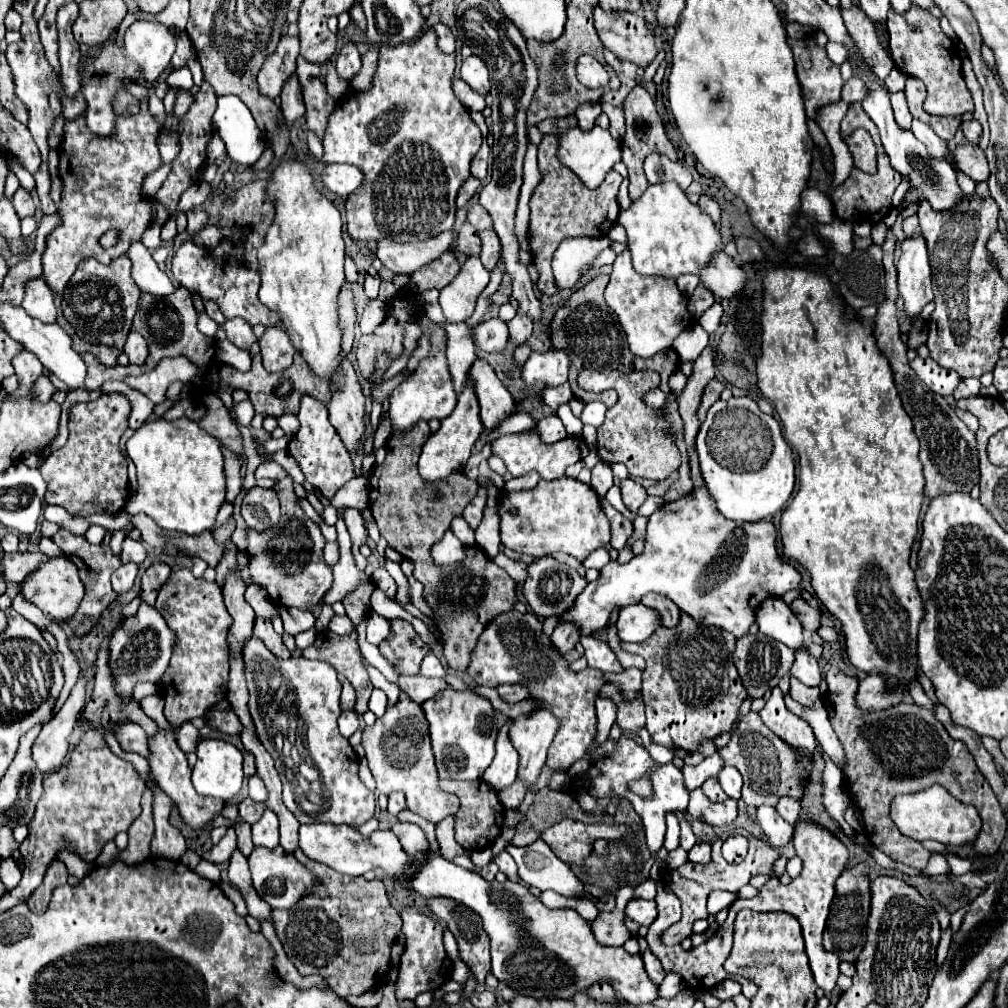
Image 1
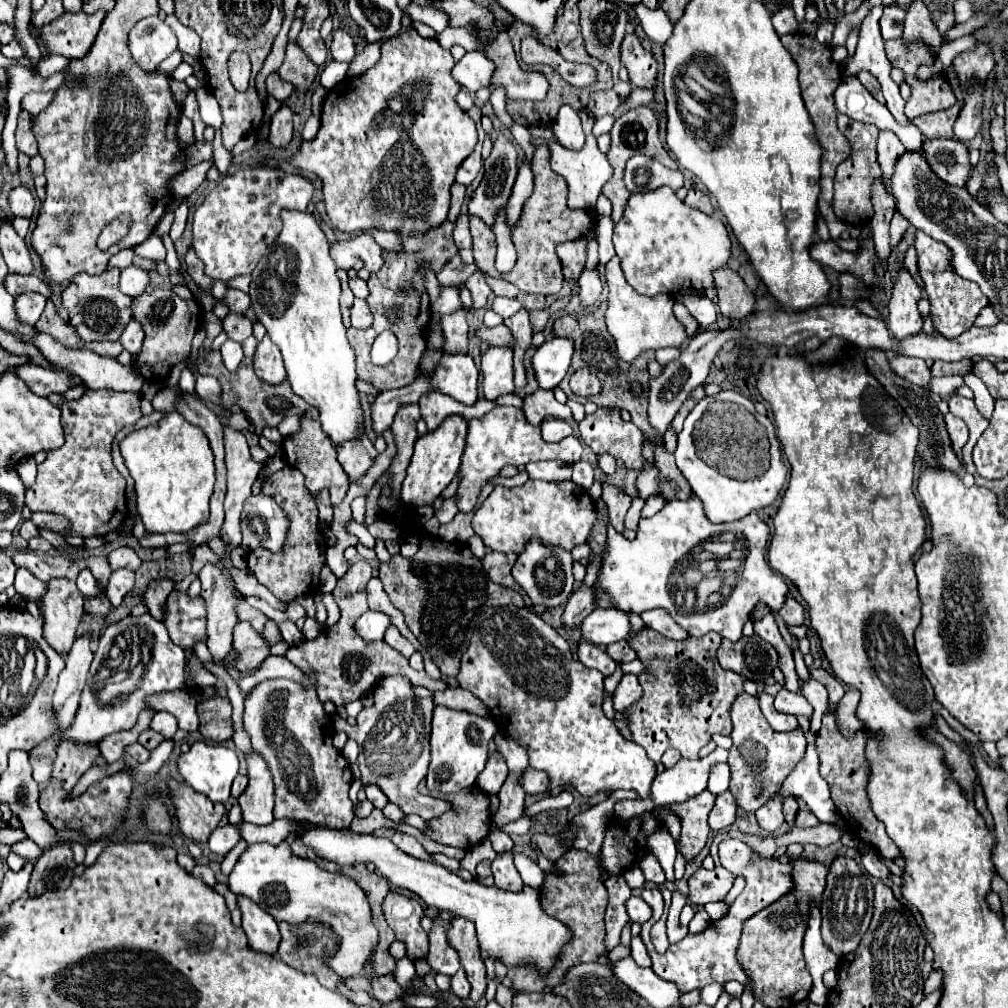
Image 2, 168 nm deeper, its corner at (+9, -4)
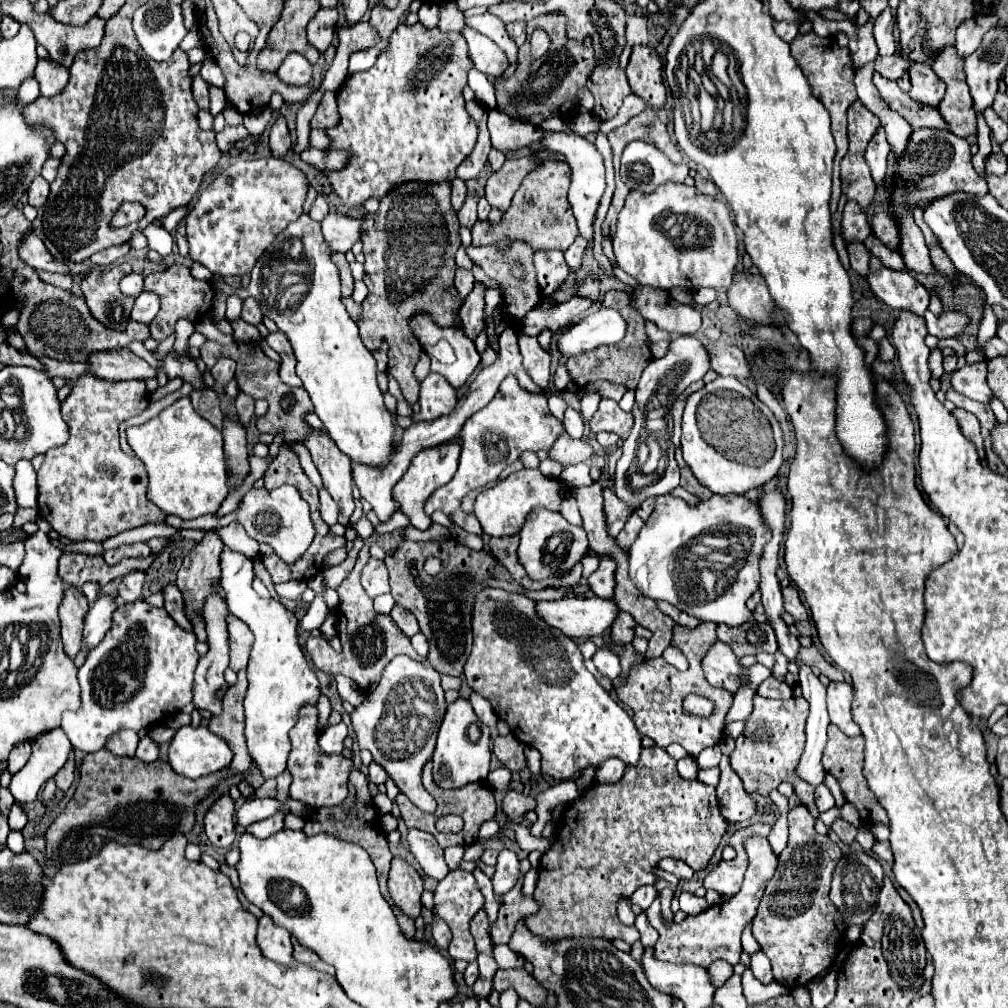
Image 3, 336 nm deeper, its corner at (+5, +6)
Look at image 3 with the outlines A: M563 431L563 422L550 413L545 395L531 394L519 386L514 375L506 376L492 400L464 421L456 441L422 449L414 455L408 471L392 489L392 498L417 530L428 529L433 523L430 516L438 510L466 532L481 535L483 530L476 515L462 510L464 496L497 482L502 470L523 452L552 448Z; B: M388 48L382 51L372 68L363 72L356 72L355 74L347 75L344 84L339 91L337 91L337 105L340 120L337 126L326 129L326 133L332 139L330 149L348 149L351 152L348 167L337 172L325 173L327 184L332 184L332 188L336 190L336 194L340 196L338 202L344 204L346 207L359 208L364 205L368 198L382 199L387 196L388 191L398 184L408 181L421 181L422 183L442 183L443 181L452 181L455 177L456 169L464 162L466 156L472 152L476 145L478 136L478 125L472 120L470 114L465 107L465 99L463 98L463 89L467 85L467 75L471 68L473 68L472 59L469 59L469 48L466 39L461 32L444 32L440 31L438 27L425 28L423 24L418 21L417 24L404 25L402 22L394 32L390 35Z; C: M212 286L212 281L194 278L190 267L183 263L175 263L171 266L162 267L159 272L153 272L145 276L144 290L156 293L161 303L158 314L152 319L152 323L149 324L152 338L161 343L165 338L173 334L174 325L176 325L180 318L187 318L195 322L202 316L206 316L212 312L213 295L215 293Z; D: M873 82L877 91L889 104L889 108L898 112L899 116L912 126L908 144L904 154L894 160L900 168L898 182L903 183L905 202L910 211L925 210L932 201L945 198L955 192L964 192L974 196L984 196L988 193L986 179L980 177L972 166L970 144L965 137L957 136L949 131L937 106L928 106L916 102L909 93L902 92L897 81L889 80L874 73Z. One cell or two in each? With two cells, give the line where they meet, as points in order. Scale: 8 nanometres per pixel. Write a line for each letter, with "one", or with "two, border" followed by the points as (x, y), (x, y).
A: two, border (455, 441), (460, 446), (457, 468), (451, 478), (424, 503), (423, 509), (429, 516)
B: one
C: one
D: two, border (912, 129), (932, 127), (948, 130)

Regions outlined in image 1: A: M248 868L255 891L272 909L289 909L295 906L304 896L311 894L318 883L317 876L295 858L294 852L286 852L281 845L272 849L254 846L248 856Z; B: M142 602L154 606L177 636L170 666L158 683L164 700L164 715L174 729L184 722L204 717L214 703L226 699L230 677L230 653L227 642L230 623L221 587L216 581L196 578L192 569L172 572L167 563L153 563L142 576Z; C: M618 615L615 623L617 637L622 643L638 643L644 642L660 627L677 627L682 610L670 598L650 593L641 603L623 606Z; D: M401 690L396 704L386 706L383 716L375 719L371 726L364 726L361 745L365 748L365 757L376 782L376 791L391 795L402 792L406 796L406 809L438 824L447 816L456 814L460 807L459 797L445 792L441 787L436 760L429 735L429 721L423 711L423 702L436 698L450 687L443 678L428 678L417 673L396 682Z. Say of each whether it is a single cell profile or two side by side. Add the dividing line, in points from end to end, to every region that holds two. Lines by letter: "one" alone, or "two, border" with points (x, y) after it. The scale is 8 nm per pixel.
A: one
B: two, border (172, 572), (158, 591), (154, 606)
C: two, border (641, 603), (652, 608), (658, 614), (661, 626)
D: two, border (401, 691), (403, 690), (421, 705)

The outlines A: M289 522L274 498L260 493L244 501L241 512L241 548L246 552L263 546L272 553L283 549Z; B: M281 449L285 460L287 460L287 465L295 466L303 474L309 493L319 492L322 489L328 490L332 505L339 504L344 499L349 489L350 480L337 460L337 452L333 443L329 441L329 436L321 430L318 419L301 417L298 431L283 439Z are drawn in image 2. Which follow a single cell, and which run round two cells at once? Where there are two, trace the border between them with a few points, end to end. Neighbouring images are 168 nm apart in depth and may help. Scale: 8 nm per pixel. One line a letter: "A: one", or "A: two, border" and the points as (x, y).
A: one
B: one

